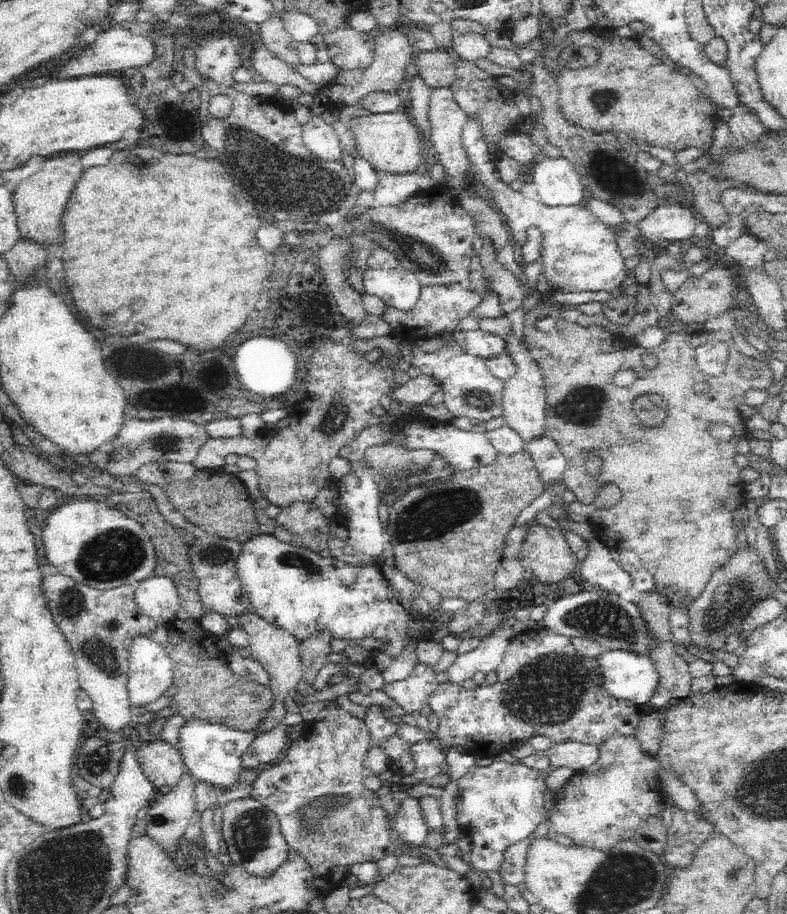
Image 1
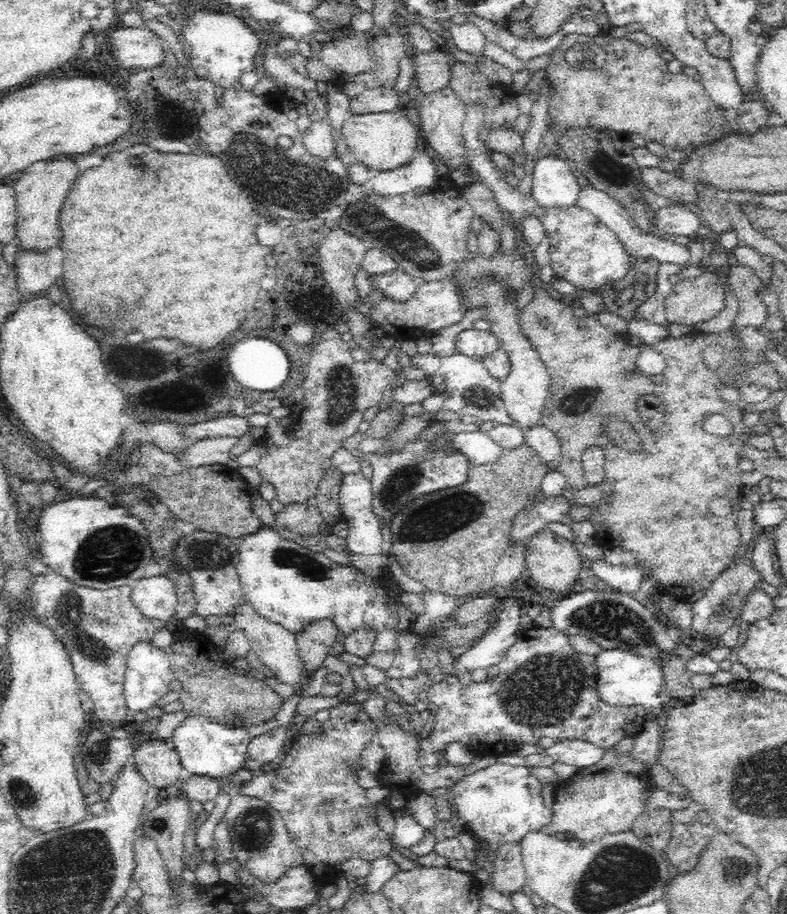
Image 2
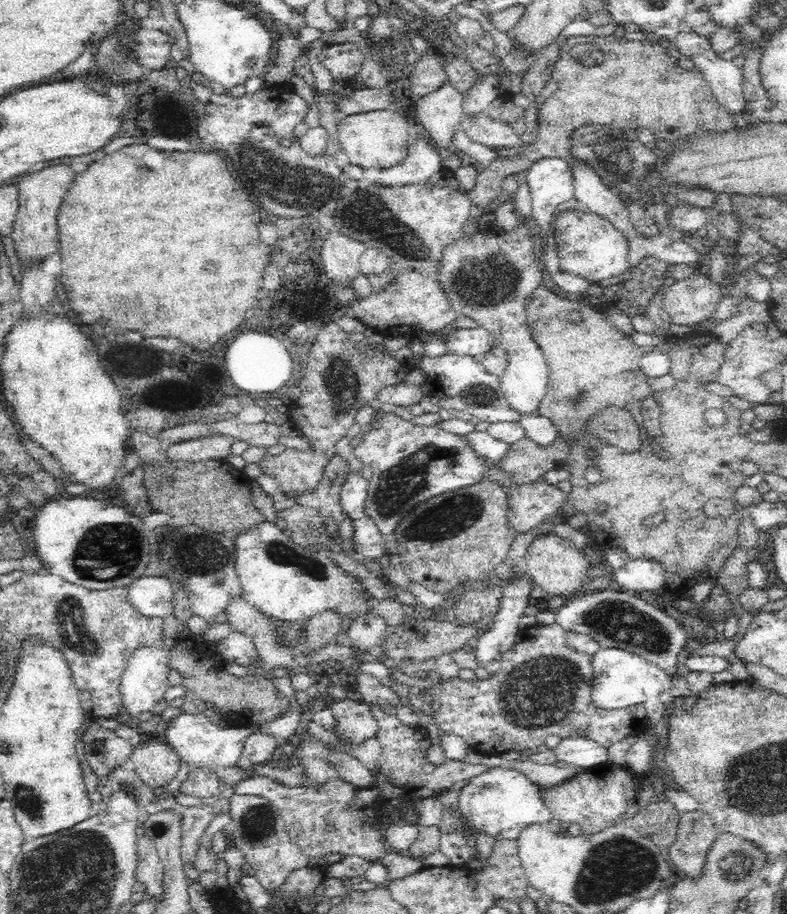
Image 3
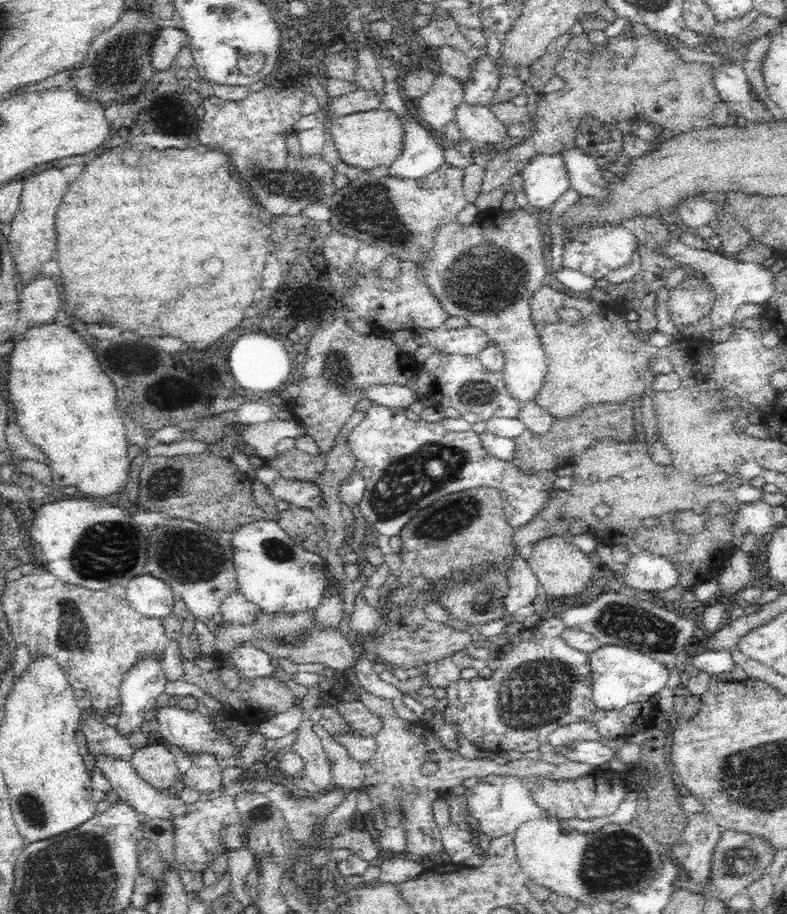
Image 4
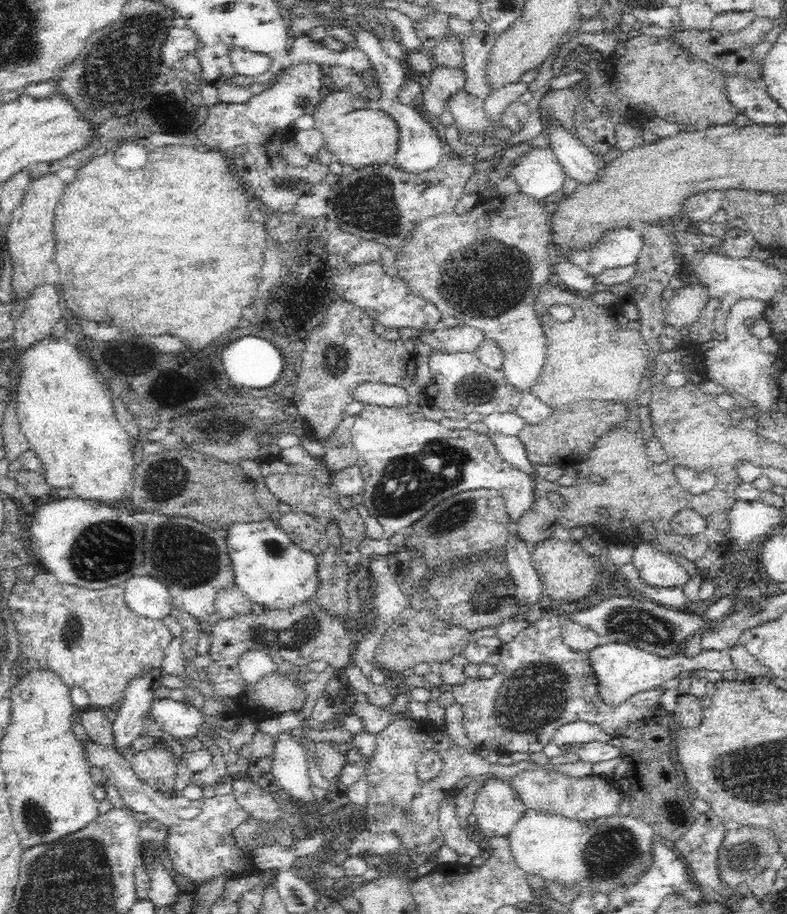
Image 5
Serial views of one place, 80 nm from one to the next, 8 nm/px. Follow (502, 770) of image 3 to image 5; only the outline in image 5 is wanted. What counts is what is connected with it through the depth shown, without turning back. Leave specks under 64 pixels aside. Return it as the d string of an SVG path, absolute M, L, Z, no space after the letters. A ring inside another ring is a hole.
M492 777L486 780L476 798L472 820L484 837L502 837L508 834L526 809L515 798L507 781Z

